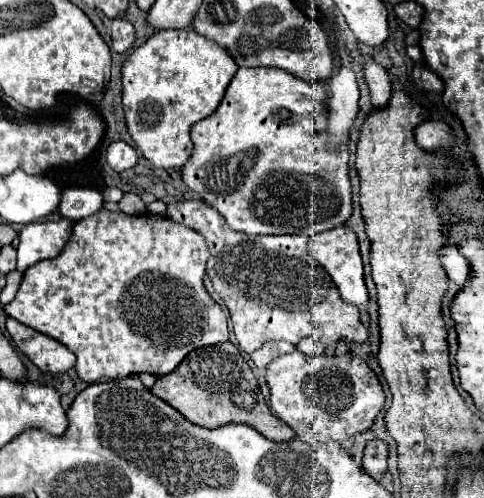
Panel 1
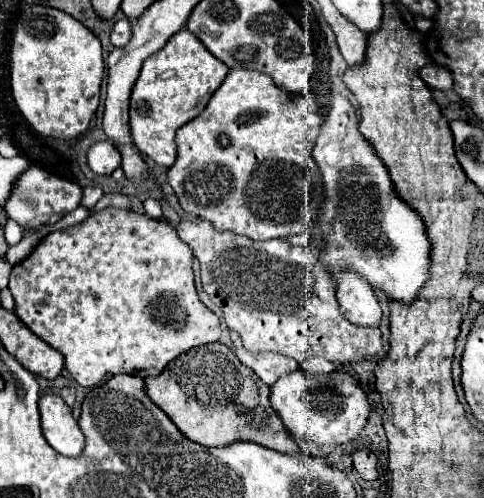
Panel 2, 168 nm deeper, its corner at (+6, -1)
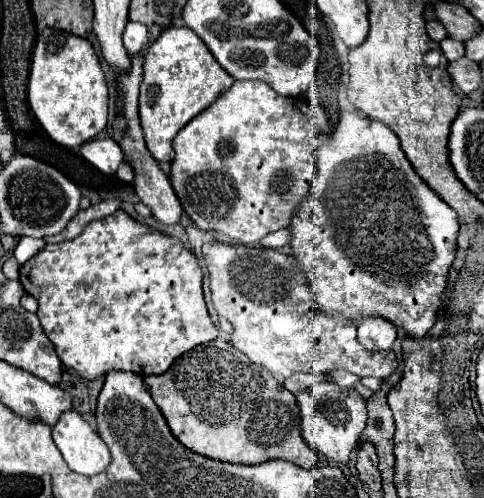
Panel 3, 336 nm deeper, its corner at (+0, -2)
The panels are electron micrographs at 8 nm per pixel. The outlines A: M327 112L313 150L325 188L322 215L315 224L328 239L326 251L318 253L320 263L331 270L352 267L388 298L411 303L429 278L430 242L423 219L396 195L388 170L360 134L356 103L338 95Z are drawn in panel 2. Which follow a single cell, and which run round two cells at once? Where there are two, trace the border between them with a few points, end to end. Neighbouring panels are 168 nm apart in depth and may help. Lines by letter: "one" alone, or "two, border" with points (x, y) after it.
A: one

